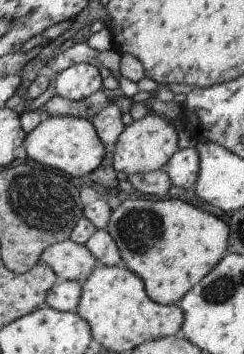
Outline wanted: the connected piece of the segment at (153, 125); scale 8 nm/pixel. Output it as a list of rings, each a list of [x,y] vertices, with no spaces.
[[[150,112],[140,119],[134,120],[120,132],[115,141],[113,169],[128,177],[132,174],[160,170],[177,150],[176,135],[177,131],[171,124],[171,120],[164,115]]]

